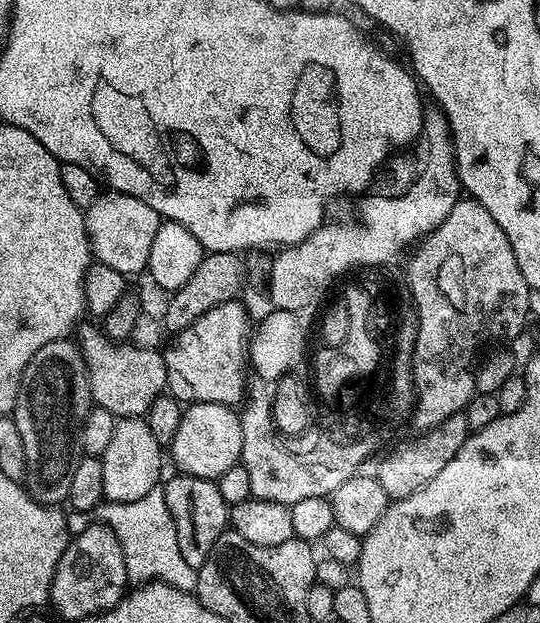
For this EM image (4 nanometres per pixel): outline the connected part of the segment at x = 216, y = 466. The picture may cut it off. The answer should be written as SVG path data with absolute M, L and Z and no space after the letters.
M195 402L184 407L171 447L173 462L180 473L216 480L227 468L240 463L242 452L241 416L234 407L210 402Z

